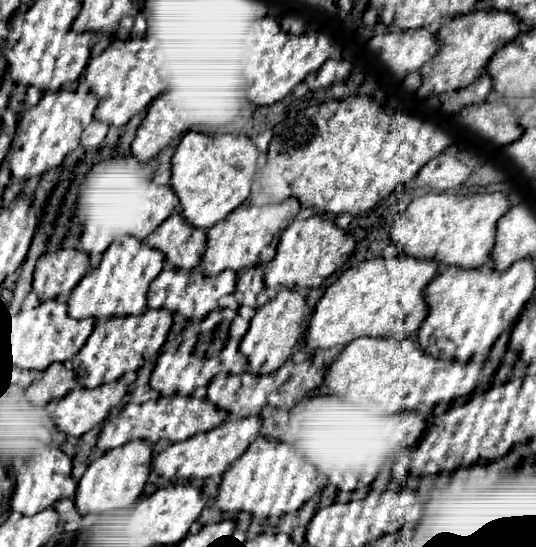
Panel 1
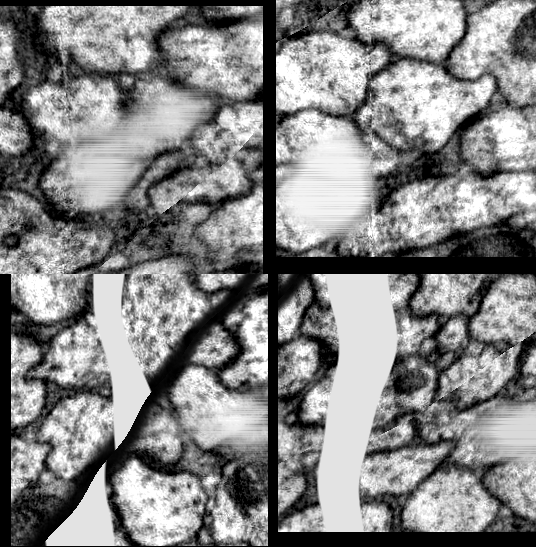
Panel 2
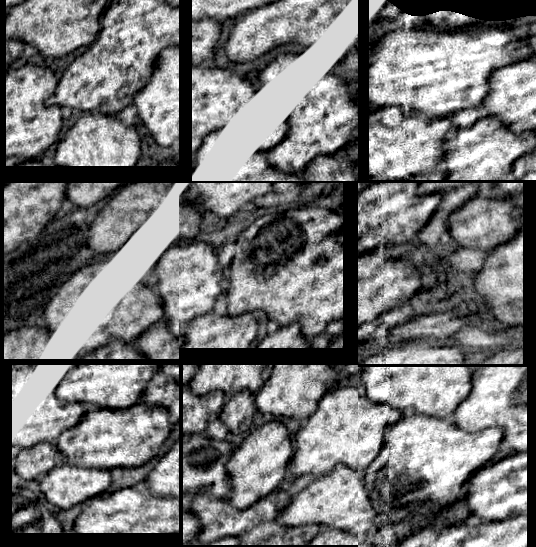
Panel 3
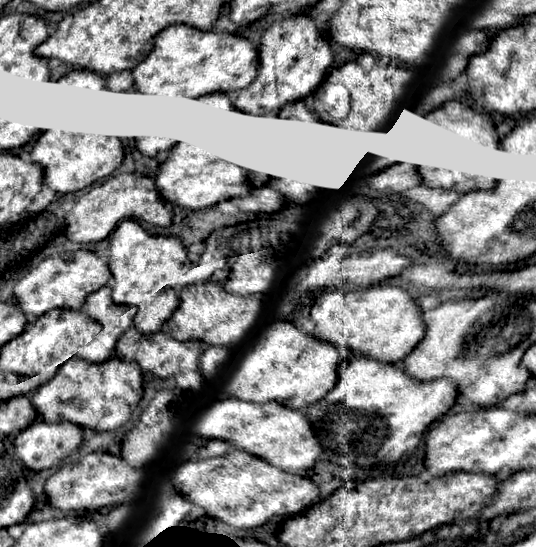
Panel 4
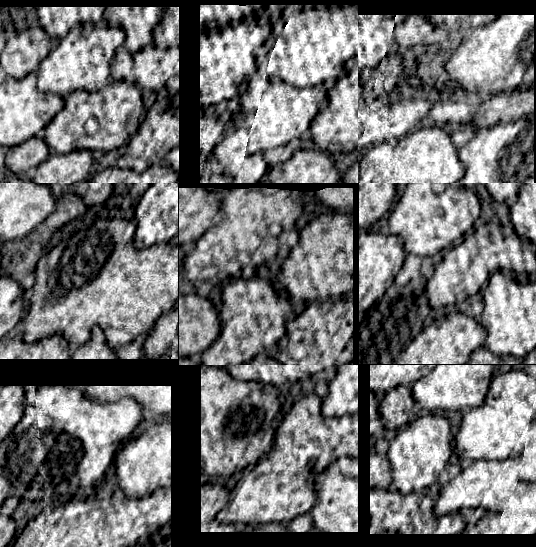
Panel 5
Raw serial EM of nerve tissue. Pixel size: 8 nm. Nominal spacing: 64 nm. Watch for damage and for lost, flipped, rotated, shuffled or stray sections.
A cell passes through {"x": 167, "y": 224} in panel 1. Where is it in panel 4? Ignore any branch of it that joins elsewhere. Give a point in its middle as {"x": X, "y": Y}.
{"x": 154, "y": 304}

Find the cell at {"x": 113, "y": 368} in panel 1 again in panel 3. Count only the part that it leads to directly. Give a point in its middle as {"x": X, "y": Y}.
{"x": 110, "y": 440}

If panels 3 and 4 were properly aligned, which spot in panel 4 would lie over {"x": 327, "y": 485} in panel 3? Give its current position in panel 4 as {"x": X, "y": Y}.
{"x": 257, "y": 408}

